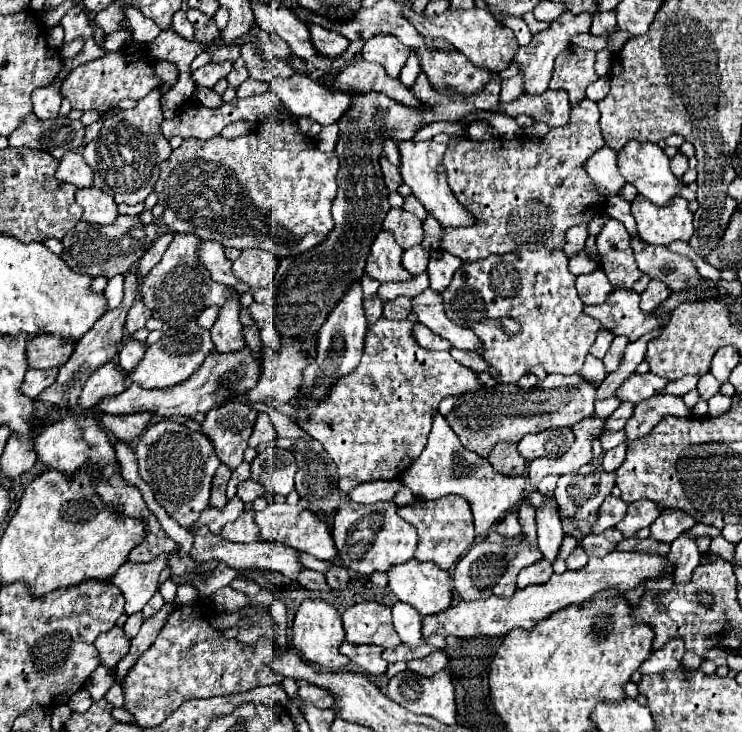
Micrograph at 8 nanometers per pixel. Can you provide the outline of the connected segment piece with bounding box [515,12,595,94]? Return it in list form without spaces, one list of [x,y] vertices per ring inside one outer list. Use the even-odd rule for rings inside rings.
[[[563,12],[557,20],[553,20],[549,24],[547,30],[541,30],[541,32],[533,34],[533,38],[531,38],[531,42],[527,46],[519,46],[519,50],[515,54],[515,62],[517,62],[517,66],[525,74],[525,92],[529,92],[529,94],[541,94],[541,92],[547,90],[547,84],[549,84],[551,74],[553,74],[553,62],[555,62],[557,54],[561,50],[565,50],[565,46],[569,46],[569,42],[571,42],[573,36],[577,36],[581,32],[589,32],[593,16],[595,16],[595,12],[585,12],[585,14]]]

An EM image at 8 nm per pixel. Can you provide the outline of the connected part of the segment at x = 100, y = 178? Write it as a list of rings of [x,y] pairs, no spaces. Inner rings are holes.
[[[153,88],[145,98],[137,100],[135,108],[121,110],[105,118],[103,128],[97,138],[85,144],[83,158],[95,174],[95,186],[105,194],[111,194],[117,204],[141,204],[153,190],[159,174],[161,160],[169,158],[169,140],[161,134],[161,88]]]

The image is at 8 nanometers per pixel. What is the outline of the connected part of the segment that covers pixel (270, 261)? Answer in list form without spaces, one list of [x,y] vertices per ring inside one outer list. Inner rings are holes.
[[[243,250],[231,266],[237,280],[249,288],[267,288],[277,272],[277,256],[265,250]]]

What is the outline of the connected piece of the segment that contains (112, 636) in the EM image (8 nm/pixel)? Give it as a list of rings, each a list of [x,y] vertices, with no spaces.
[[[113,626],[109,632],[99,634],[97,640],[95,640],[95,648],[99,652],[101,664],[111,668],[111,670],[119,664],[119,660],[125,658],[125,654],[129,652],[129,646],[131,646],[129,638],[117,626]]]

